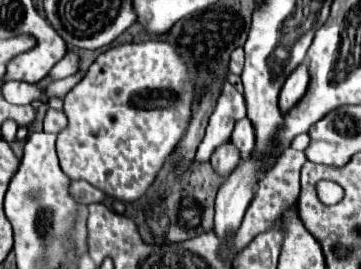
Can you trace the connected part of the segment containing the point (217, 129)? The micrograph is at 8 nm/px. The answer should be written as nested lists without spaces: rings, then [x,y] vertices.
[[[225,81],[221,95],[217,99],[215,111],[209,117],[205,137],[203,137],[195,157],[199,161],[209,161],[215,147],[223,145],[231,139],[231,131],[233,131],[235,121],[243,119],[243,117],[245,117],[245,99],[229,81]]]

